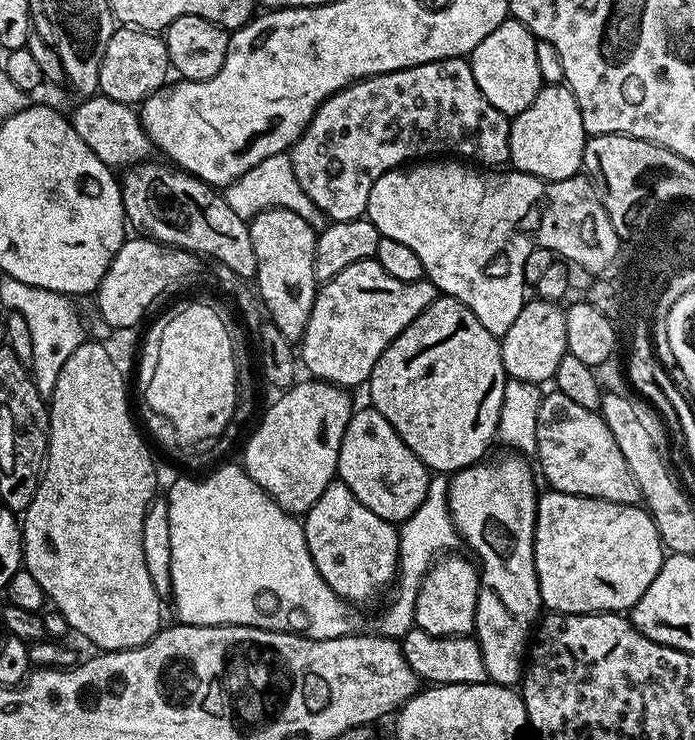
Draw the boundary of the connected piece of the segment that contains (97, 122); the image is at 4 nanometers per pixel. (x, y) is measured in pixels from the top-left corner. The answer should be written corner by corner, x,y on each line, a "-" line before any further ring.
97,94
79,101
73,112
70,112
70,119
74,130
94,150
98,158
108,168
113,170
127,170
141,162
147,161
154,152
154,145
144,133
144,126
140,123
139,111
133,105
114,102
109,96

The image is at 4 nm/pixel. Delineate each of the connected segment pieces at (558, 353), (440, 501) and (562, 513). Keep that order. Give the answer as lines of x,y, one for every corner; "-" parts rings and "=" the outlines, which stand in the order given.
532,298
514,318
510,330
500,340
500,353
504,371
513,380
543,385
543,380
551,381
558,370
558,362
568,351
564,308
551,300
=
436,474
429,479
428,493
422,506
418,506
418,510
414,510
414,514
410,514
410,518
399,525
398,531
400,566
394,587
387,597
388,605
380,616
380,628
378,628
379,635
393,638
403,638
414,627
414,606
420,583
437,559
451,553
455,549
452,547
458,544
458,533
448,509
448,480
443,475
=
555,490
545,493
536,501
534,534
534,562
541,605
552,612
569,612
571,616
583,616
585,612
627,613
664,565
666,545
652,521
652,513
640,504
610,502

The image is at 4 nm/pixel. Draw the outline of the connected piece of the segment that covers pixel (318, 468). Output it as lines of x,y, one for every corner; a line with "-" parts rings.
304,378
292,385
291,388
281,391
280,396
268,409
264,412
264,417
260,420
260,425
252,432
252,437
248,440
248,445
244,448
244,460
242,459
242,467
246,474
250,474
250,478
254,482
258,482
258,486
262,486
262,490
266,490
266,494
270,494
270,498
274,498
274,502
278,502
278,506
282,506
286,512
293,514
303,514
308,511
310,506
314,506
314,502
318,502
318,498
322,494
322,490
326,490
326,486
337,479
338,476
338,454
342,446
342,434
346,434
346,426
350,422
354,411
354,403
350,397
349,389
341,388
339,384
328,384
324,380
315,378

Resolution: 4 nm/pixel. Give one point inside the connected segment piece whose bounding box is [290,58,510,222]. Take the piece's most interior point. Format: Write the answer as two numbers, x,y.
381,122

